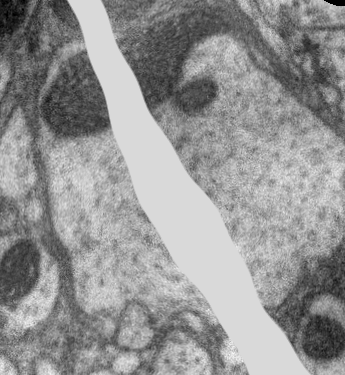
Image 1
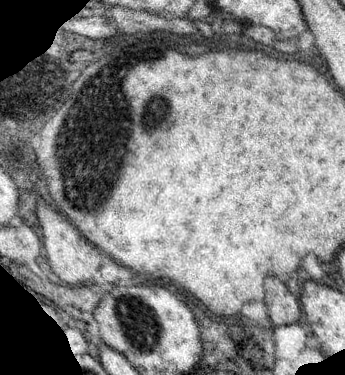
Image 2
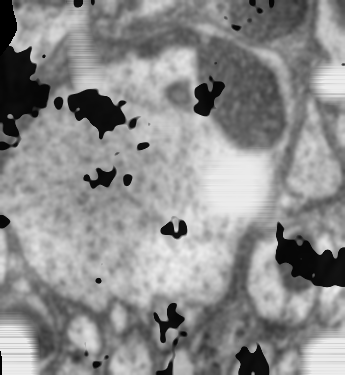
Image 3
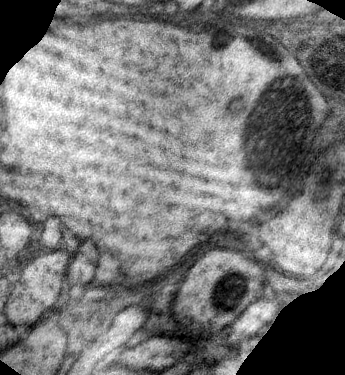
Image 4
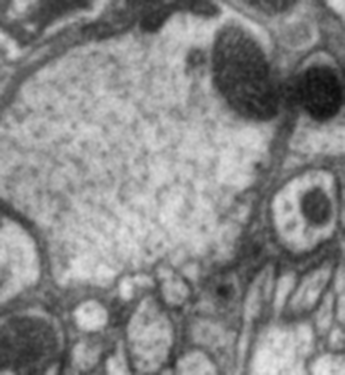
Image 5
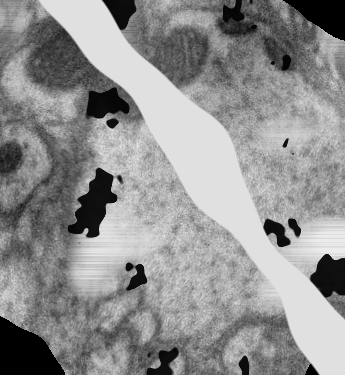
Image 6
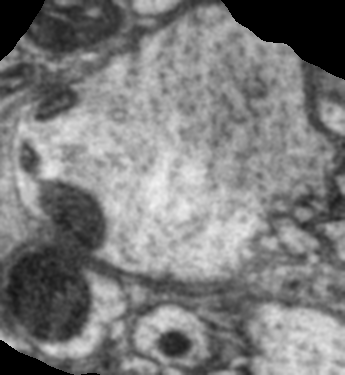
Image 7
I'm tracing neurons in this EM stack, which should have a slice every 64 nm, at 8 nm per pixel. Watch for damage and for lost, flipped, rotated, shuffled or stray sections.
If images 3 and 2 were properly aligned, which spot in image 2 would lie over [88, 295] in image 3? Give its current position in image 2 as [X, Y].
[330, 236]

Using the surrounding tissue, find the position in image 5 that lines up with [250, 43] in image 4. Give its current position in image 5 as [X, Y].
[177, 8]

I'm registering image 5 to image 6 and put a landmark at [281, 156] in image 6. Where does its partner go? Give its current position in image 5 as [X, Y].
[104, 104]

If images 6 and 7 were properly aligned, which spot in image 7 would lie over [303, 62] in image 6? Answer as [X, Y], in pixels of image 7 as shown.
[65, 81]

